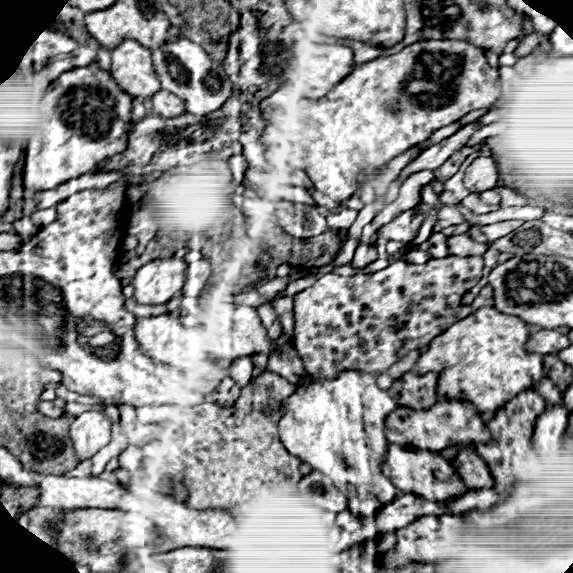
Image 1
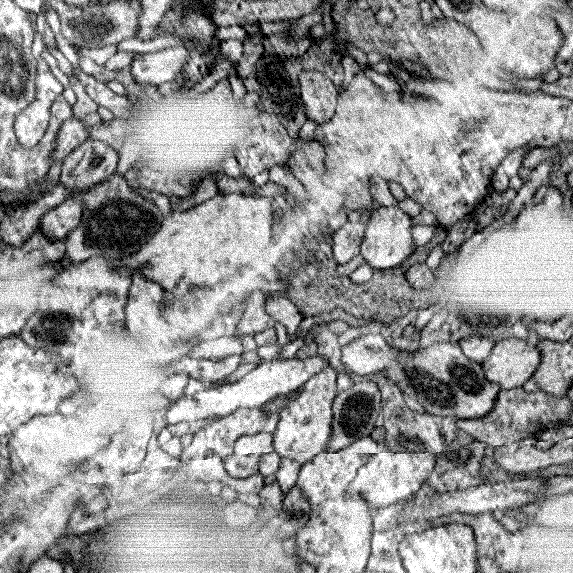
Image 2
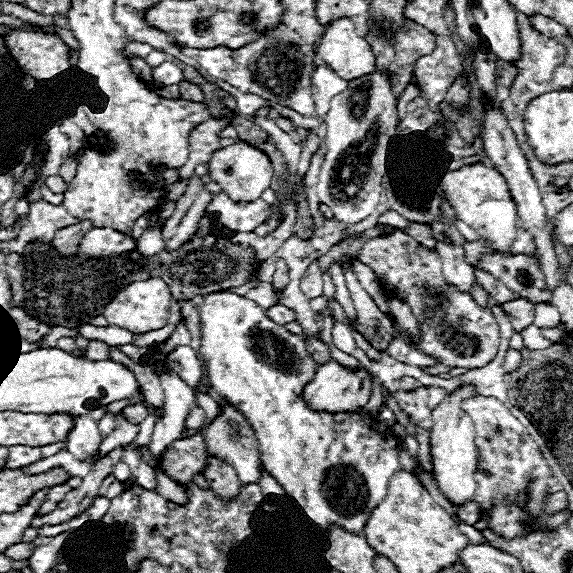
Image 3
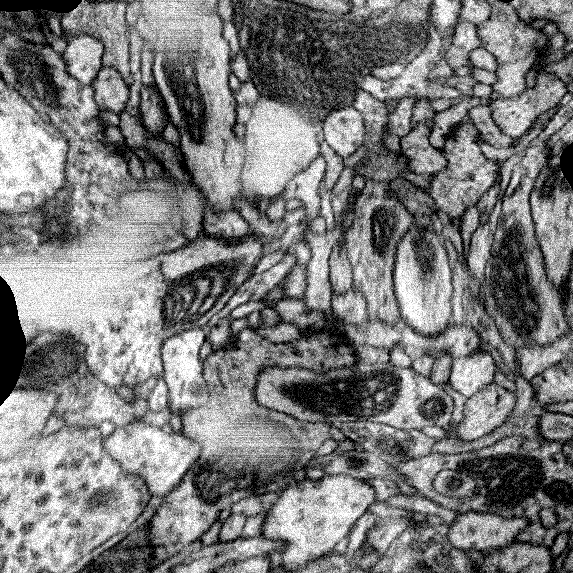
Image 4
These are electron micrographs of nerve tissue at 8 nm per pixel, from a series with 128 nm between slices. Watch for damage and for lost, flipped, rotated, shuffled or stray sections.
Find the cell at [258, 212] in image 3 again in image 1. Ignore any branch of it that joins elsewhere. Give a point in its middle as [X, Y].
[200, 270]

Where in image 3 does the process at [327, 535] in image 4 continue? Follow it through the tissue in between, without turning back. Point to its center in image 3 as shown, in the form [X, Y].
[480, 195]

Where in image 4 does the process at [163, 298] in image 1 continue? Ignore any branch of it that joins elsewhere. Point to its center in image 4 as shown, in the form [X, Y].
[426, 281]

